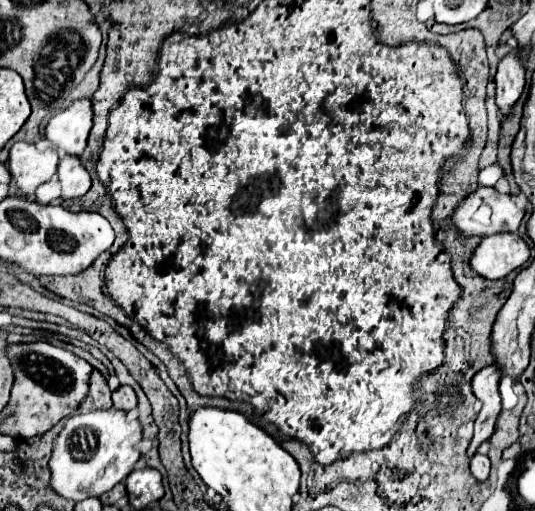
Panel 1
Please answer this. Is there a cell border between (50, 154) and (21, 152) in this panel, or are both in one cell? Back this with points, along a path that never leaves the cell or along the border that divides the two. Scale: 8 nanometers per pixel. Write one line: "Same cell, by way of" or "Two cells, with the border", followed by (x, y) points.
Same cell, by way of (36, 159)

